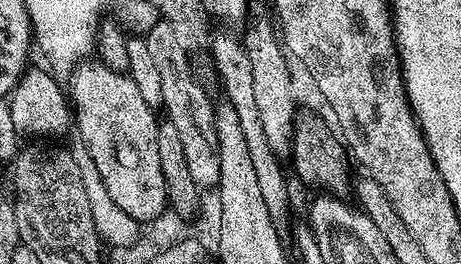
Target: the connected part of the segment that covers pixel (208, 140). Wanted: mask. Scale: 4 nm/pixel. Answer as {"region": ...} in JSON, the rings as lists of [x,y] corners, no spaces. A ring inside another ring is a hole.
{"region":[[[163,20],[156,21],[154,26],[146,31],[145,42],[150,48],[151,55],[154,56],[155,67],[158,68],[159,79],[162,80],[162,106],[164,110],[168,109],[166,118],[178,128],[190,180],[194,180],[198,188],[219,187],[219,152],[213,131],[210,129],[214,115],[214,102],[208,99],[207,92],[200,87],[200,82],[196,79],[196,74],[188,63],[189,52],[181,47],[170,24]]]}

